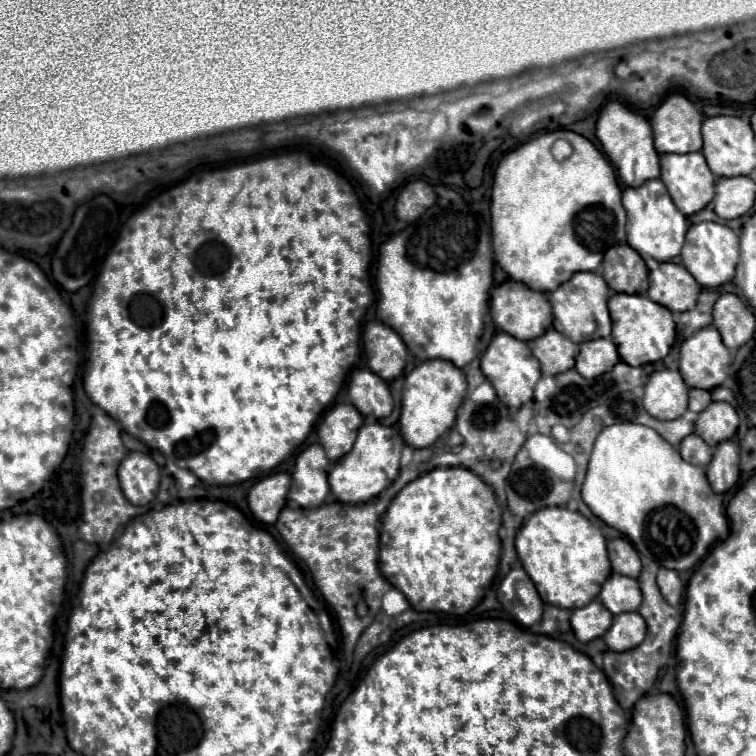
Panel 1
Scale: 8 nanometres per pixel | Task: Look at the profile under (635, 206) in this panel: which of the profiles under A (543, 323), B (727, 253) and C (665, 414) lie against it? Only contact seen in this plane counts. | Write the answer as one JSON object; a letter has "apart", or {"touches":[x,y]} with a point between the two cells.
{"A":"apart","B":{"touches":[684,239]},"C":"apart"}

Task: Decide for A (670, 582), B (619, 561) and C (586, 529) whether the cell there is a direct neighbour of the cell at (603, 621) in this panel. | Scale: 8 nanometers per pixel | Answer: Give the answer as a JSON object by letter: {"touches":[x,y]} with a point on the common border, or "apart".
{"A":"apart","B":"apart","C":{"touches":[585,604]}}

